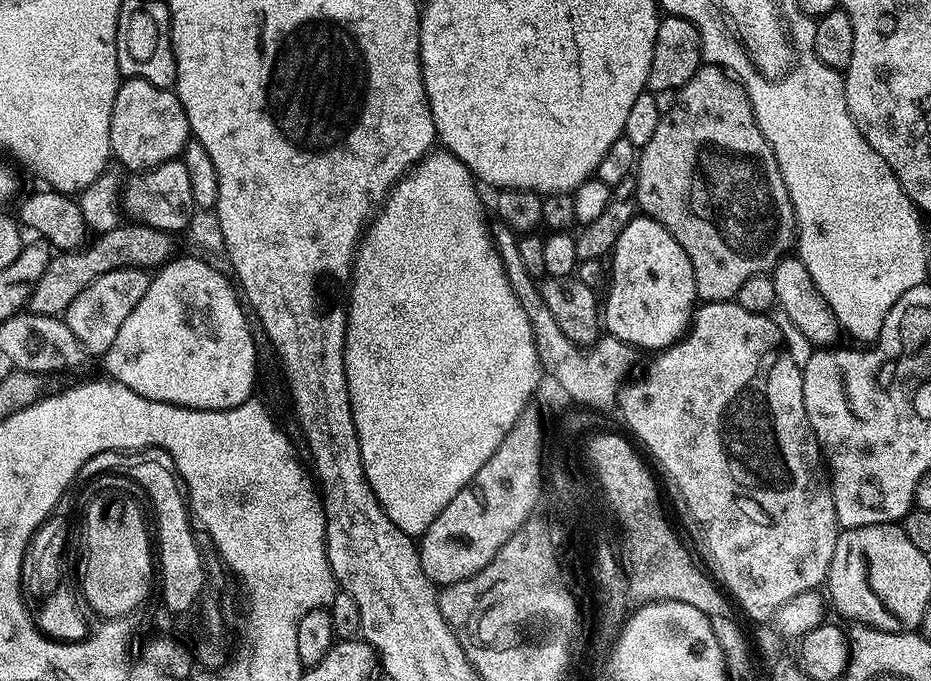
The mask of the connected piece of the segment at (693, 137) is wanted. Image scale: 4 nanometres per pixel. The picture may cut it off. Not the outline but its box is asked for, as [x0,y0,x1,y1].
[634,62,796,301]

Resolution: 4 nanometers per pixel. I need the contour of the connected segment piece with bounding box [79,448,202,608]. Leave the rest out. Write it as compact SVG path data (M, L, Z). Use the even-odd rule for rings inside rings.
M148 448L144 451L136 450L128 455L122 452L106 451L102 454L96 454L94 458L88 459L83 464L79 479L83 481L92 478L120 465L130 465L131 476L138 483L144 484L149 496L152 498L155 506L154 510L158 514L160 528L158 538L156 534L156 540L157 543L158 540L160 542L158 570L159 573L160 570L162 572L161 599L170 602L172 608L186 608L192 602L192 598L196 596L196 592L198 592L198 588L202 584L202 570L200 570L200 560L198 560L196 548L192 544L192 535L196 532L193 527L190 527L191 519L187 497L173 459L170 458L168 452L160 448ZM168 492L170 492L170 502L166 500ZM160 558L162 560L161 564Z

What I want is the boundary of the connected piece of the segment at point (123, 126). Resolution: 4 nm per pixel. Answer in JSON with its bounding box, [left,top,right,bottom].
[110,79,190,174]

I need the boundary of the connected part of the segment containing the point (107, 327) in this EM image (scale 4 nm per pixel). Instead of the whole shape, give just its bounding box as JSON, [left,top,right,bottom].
[66,266,150,354]

